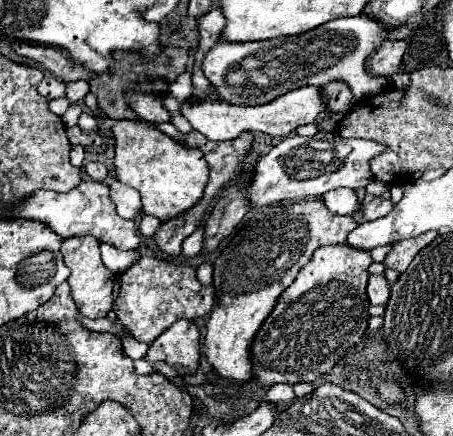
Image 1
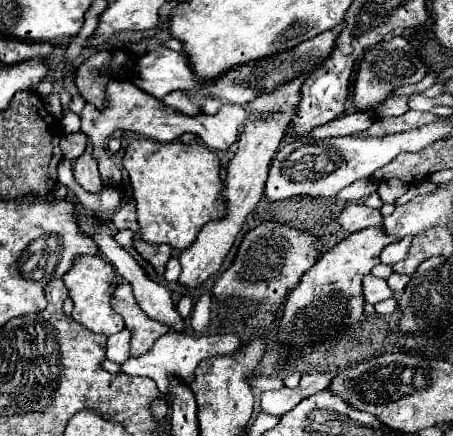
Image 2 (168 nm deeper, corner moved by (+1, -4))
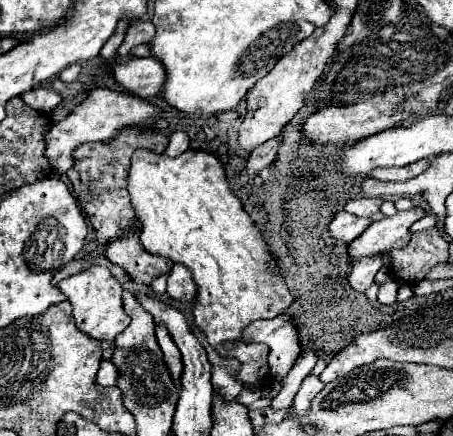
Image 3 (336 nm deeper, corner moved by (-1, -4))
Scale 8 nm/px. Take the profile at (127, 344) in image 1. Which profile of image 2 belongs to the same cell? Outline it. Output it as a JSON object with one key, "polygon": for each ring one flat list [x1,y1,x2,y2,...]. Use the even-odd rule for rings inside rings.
{"polygon":[[126,328,120,334,112,334,106,344,106,358,110,358,112,362,118,362,118,364,128,360,130,358,130,338,131,334]]}

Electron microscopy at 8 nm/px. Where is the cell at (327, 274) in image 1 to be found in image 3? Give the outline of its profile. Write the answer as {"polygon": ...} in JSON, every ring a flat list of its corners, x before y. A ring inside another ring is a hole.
{"polygon":[[414,208,374,222,364,234,348,244,348,258,360,260,390,252,394,248,404,248,410,242,410,226,422,216,426,216,426,212,422,208]]}

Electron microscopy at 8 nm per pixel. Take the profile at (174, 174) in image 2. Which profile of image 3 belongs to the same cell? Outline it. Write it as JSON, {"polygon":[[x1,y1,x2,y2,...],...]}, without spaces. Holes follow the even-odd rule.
{"polygon":[[138,148,132,154,128,192,132,198,132,208,136,212,136,218,142,224,140,242,144,244,144,248,150,254,158,254,172,262,180,262,192,272,194,282,198,284,194,322,208,336,210,346,216,348,218,354,228,358,238,358,242,362,242,370,238,372,238,378,246,386,258,386,258,388,266,386,268,384,266,344,238,344,234,350,224,350,222,342,240,340,242,328,258,318,274,318,282,314,288,308,288,304,292,304,292,298,288,294,288,288,284,286,284,280,276,274,276,266,274,266,276,258,270,256,260,230,244,212,242,202,230,190,222,160,212,152,194,150,194,148,182,152,176,158,170,158,166,154,156,154,146,148]]}

